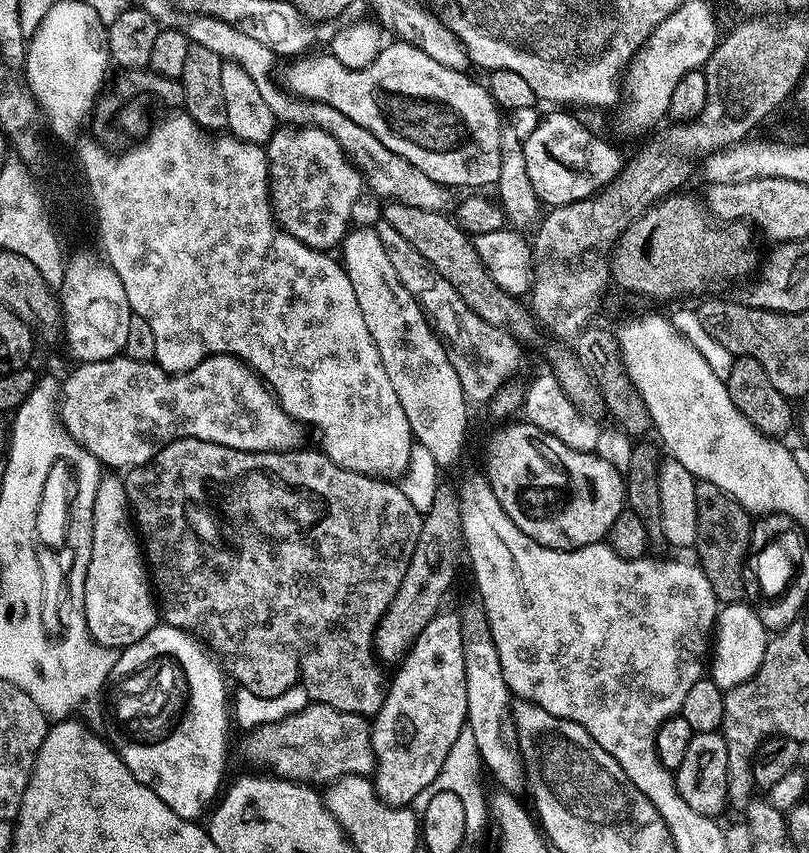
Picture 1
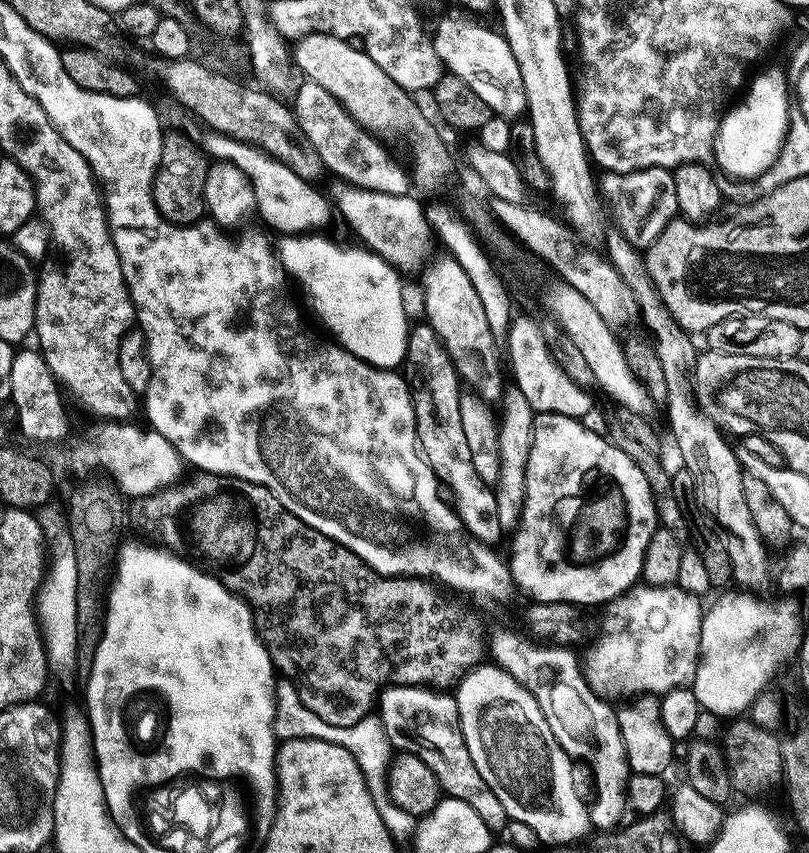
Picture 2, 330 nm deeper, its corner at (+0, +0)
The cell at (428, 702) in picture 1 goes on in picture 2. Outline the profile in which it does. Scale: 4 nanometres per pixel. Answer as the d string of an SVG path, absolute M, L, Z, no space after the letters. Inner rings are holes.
M413 327L408 333L408 355L402 365L402 372L410 381L412 389L412 404L416 419L417 444L424 460L433 470L436 479L445 489L452 491L454 511L464 524L464 529L473 539L483 544L496 546L502 537L498 522L498 506L495 505L495 494L482 478L478 478L478 470L474 470L474 462L470 462L470 450L466 447L466 437L462 435L462 416L460 414L460 378L452 360L445 351L442 342L427 327Z

